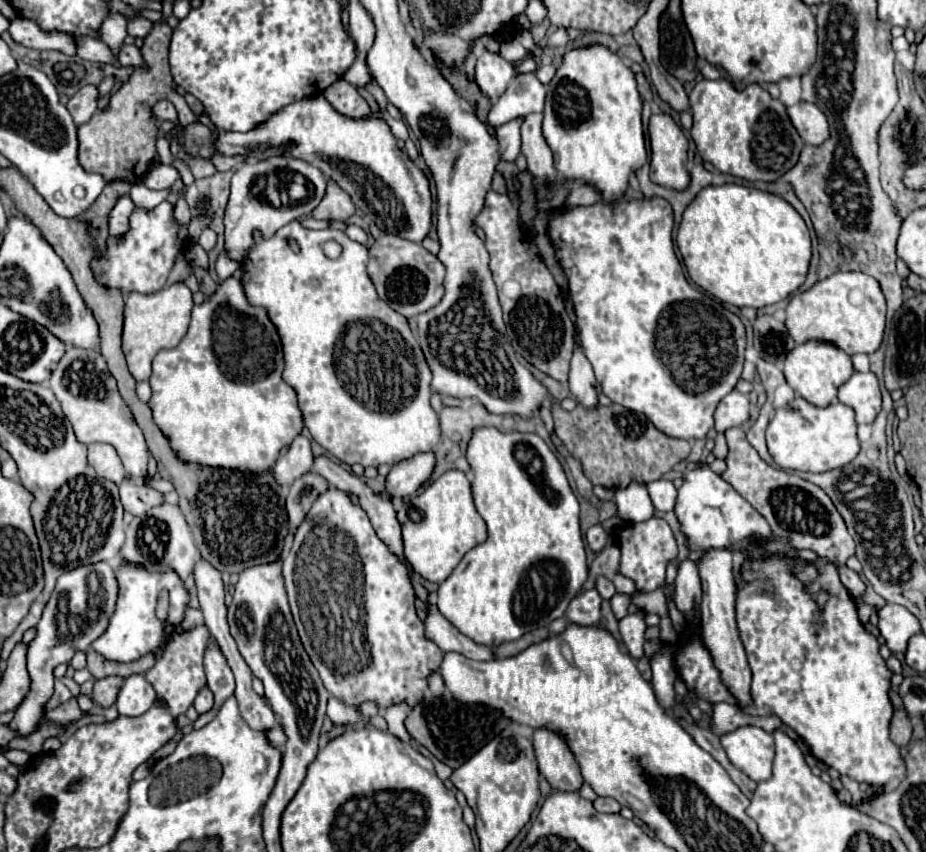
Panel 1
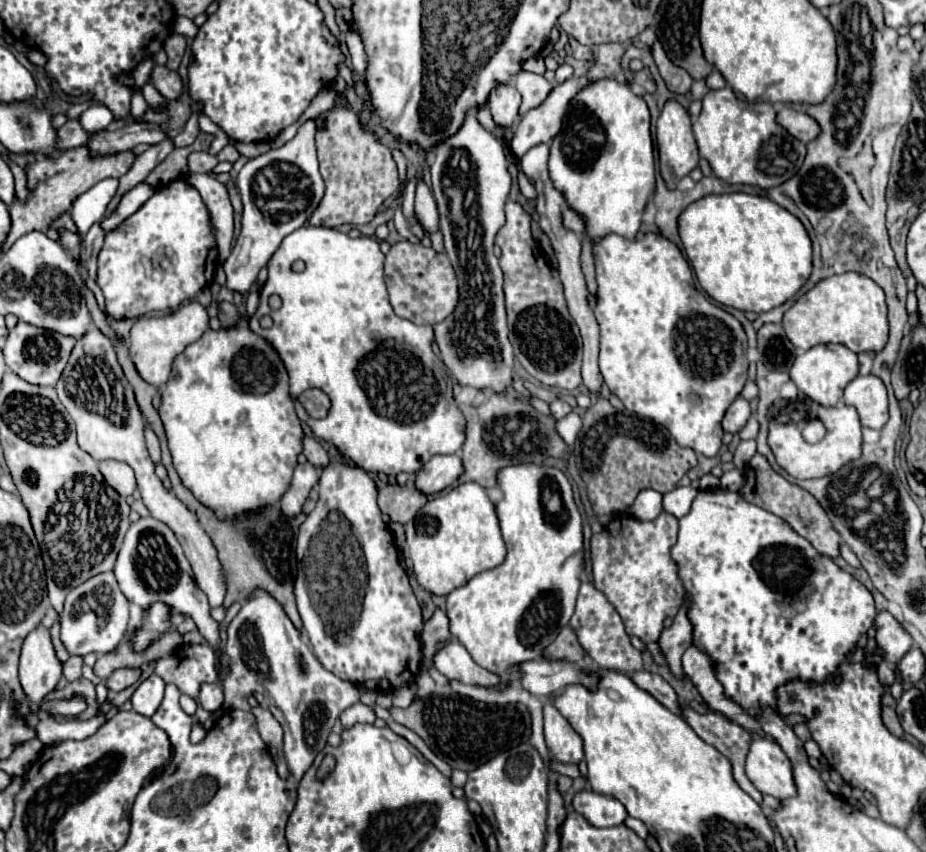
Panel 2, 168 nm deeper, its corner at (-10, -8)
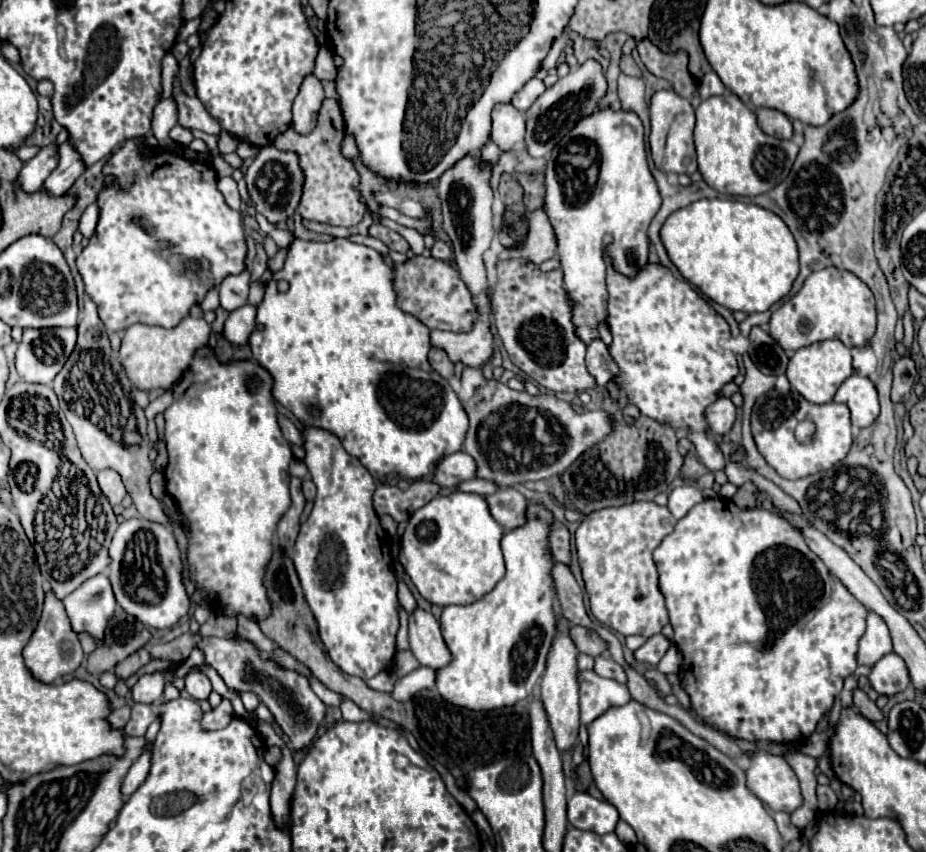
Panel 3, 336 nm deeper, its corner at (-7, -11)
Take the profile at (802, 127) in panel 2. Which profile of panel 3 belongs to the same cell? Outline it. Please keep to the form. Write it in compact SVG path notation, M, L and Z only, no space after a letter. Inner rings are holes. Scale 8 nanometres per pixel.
M756 108L756 118L764 134L784 138L784 140L792 138L792 122L782 112L770 108Z

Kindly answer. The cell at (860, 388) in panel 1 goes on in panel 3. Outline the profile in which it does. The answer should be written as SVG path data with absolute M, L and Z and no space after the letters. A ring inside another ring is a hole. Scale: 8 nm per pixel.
M852 374L838 386L834 402L846 404L850 408L850 418L856 428L866 428L874 424L874 420L880 414L878 394L874 384L858 374Z

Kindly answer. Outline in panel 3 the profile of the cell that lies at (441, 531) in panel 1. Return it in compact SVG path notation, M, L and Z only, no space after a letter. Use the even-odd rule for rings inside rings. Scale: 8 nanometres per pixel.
M454 490L446 496L436 496L410 516L408 526L402 534L402 564L418 592L430 604L472 604L484 598L504 576L504 558L500 552L502 536L504 528L500 528L500 524L490 516L486 500L482 496Z

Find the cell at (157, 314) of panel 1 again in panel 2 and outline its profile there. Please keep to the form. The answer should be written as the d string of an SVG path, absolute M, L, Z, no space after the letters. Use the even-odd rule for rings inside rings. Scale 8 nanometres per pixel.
M197 301L187 303L185 307L177 309L171 315L165 317L145 317L139 319L133 327L131 327L131 335L129 335L129 353L131 359L137 367L137 373L151 385L161 387L167 383L169 379L169 371L171 371L171 363L173 359L183 353L183 349L191 343L195 343L205 329L209 329L209 315L205 311L205 307Z

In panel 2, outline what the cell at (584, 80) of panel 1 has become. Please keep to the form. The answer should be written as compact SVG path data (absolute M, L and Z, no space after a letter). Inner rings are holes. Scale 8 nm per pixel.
M599 79L585 85L567 107L563 125L551 143L549 173L569 207L587 221L591 241L607 233L633 239L641 215L655 191L655 157L649 131L649 109L627 81Z

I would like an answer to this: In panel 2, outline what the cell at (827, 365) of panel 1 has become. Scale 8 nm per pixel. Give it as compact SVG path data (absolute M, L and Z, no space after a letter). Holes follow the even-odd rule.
M815 345L813 349L797 355L791 367L791 381L801 393L811 397L819 405L837 405L843 397L843 389L859 375L857 355L845 345Z

